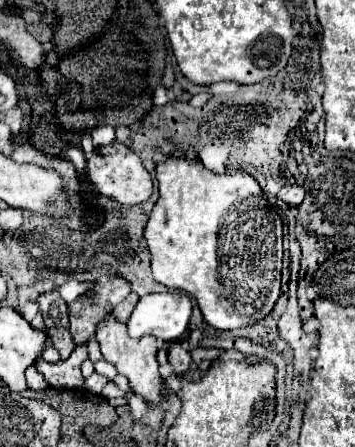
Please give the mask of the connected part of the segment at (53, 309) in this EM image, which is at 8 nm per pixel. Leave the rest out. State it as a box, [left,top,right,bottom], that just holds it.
[37,289,75,359]

